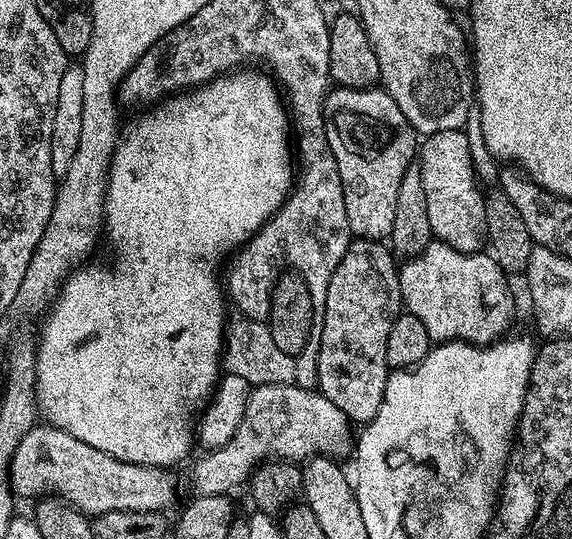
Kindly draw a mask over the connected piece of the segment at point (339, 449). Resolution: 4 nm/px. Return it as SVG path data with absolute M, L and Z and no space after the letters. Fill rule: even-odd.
M294 383L289 385L256 385L250 390L250 397L239 426L232 438L224 446L217 446L204 452L204 457L191 469L191 485L200 497L205 495L227 495L239 484L246 482L255 472L255 466L268 459L282 459L292 463L306 462L307 458L316 455L343 459L353 449L352 422L329 399L315 389L302 389Z

